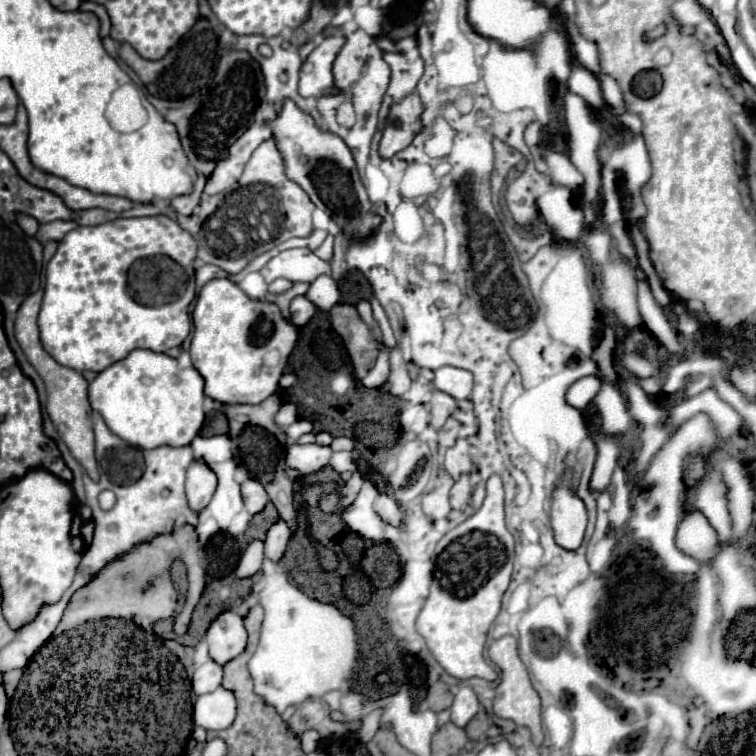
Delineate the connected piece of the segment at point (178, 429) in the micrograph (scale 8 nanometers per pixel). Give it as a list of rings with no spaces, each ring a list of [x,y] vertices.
[[[132,350],[126,358],[98,372],[88,384],[88,402],[110,430],[132,446],[142,450],[186,446],[204,422],[204,380],[196,368],[178,368],[178,362],[168,354]]]

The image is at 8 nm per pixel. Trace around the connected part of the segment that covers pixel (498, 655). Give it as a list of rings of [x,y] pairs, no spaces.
[[[504,636],[500,640],[494,640],[488,648],[490,660],[500,668],[500,684],[496,686],[496,698],[494,698],[494,714],[506,720],[514,720],[518,726],[524,726],[532,732],[532,740],[536,746],[544,742],[544,732],[540,724],[540,698],[536,690],[532,688],[530,676],[522,660],[518,658],[518,648],[516,648],[516,638],[514,636]]]

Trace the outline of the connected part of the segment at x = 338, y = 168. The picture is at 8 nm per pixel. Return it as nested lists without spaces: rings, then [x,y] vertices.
[[[286,98],[286,102],[282,104],[282,110],[276,114],[276,118],[252,124],[230,146],[228,158],[218,162],[218,166],[214,168],[212,176],[206,182],[204,192],[214,196],[224,190],[230,190],[234,186],[234,182],[240,178],[242,168],[248,162],[248,158],[252,156],[252,152],[262,142],[266,142],[270,138],[274,138],[278,152],[282,154],[286,178],[290,178],[294,184],[302,186],[302,190],[306,190],[310,202],[314,202],[316,208],[326,210],[338,222],[338,226],[342,226],[348,232],[348,236],[356,236],[356,238],[368,236],[370,230],[374,230],[380,224],[380,218],[370,212],[372,204],[370,204],[366,190],[360,182],[360,176],[358,176],[358,170],[356,170],[356,164],[352,160],[348,146],[336,134],[320,130],[316,126],[314,118],[310,114],[302,112],[290,98]]]

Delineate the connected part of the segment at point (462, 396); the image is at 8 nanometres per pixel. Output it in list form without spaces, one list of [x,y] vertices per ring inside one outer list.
[[[444,366],[434,372],[434,386],[456,400],[466,400],[472,392],[472,374],[468,370]]]

